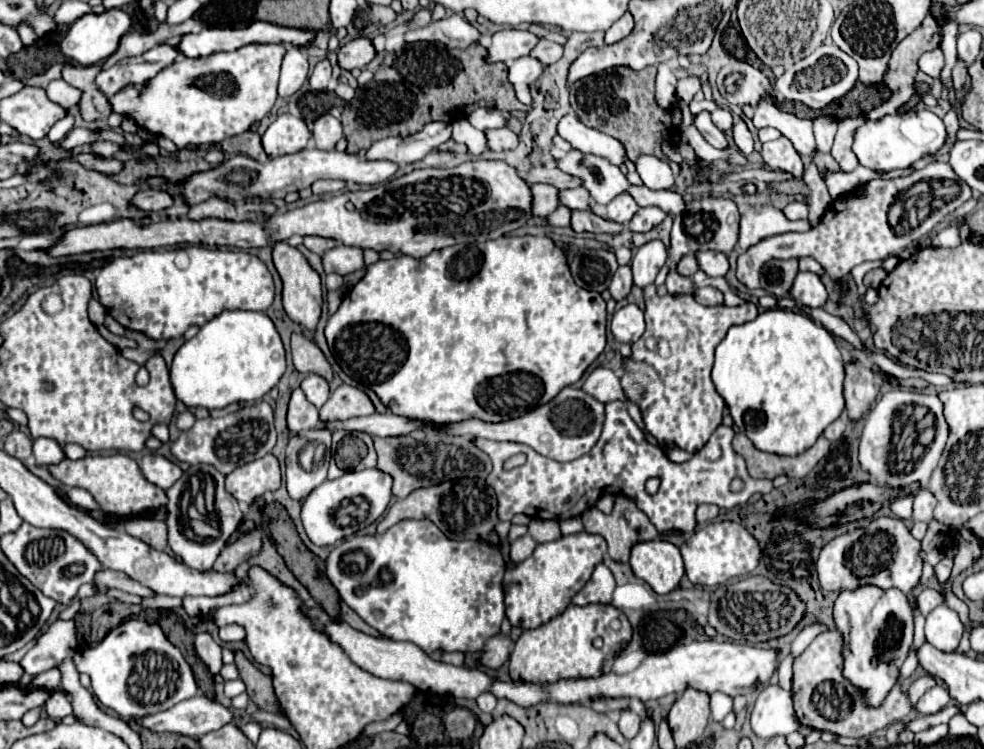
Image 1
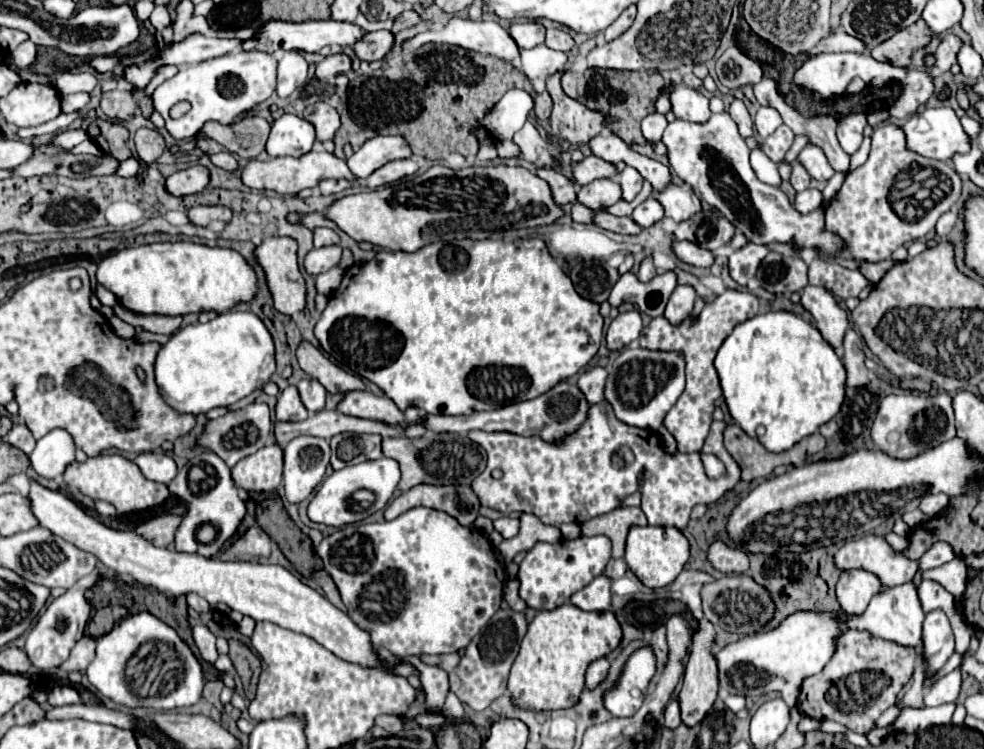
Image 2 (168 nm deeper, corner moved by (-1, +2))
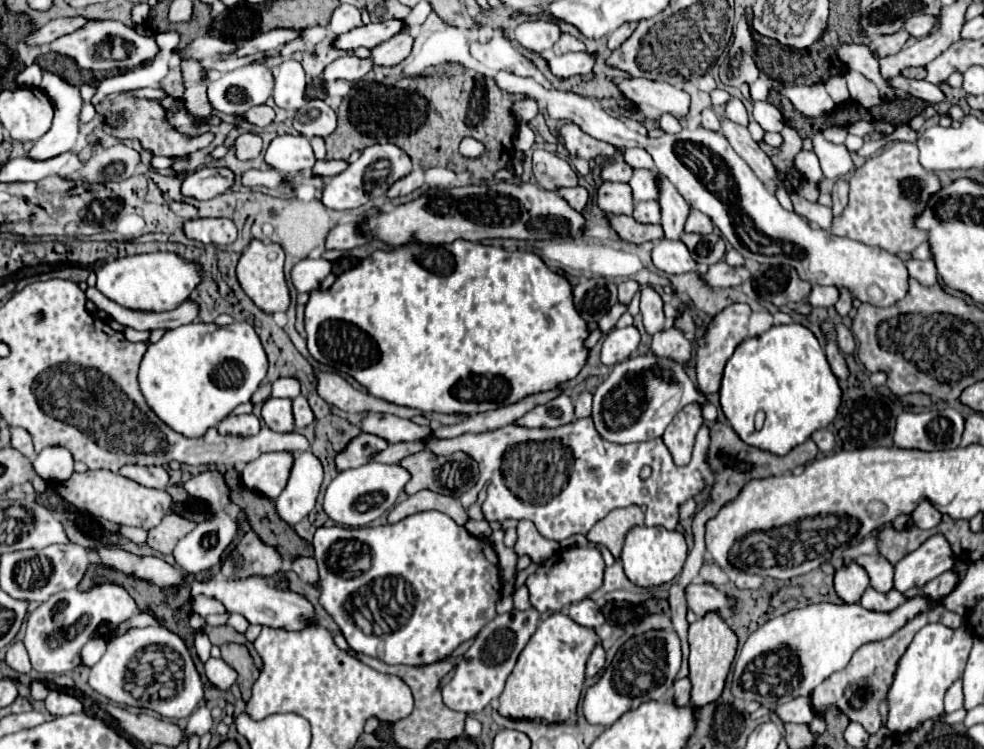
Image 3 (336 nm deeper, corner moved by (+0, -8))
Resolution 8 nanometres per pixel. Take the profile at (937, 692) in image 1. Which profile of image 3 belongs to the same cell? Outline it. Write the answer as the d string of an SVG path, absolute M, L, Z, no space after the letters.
M955 681L947 695L945 695L945 713L953 713L963 707L963 691L961 691L961 681Z

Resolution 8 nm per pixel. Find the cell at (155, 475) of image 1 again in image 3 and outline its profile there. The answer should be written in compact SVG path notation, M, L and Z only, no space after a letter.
M125 465L119 469L119 475L155 489L165 489L169 483L169 475L163 467L143 467L143 465Z

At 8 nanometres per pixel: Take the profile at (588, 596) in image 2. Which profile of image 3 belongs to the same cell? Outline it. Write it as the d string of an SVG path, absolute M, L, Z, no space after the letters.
M583 599L579 603L573 603L569 607L569 617L575 623L579 623L583 627L589 627L589 629L599 629L603 623L606 623L606 619L599 611L599 607L591 599Z

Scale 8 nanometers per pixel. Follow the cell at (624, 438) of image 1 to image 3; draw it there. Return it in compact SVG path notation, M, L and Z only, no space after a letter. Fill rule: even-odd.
M367 413L361 427L365 433L383 437L389 443L423 441L435 455L451 455L455 451L471 455L471 459L477 461L481 475L479 481L461 495L461 505L469 509L469 505L477 501L483 485L491 483L491 491L487 491L487 497L481 503L487 521L529 519L545 539L553 541L563 541L577 533L587 535L587 531L609 511L629 505L649 507L645 525L675 529L679 523L679 505L701 493L705 485L713 485L713 473L705 463L709 447L707 427L701 427L693 459L685 467L677 467L673 463L661 437L631 445L609 443L595 431L591 417L577 419L557 429L505 425L495 431L465 433L453 439L437 439L433 437L433 429L429 425L417 425L409 419L387 413ZM519 437L525 437L525 441L519 441ZM643 465L653 469L647 481L639 477Z

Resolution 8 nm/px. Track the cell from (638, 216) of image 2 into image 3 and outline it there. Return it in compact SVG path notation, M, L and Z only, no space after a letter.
M645 201L645 203L637 203L633 217L639 223L659 223L661 219L661 207L657 207L657 201Z

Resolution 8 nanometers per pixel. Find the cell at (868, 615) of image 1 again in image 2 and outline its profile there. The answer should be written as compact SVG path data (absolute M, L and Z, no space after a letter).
M862 569L842 571L840 581L836 585L840 607L844 613L850 615L862 615L866 611L866 605L870 603L870 597L874 597L874 593L880 591L882 591L882 583L878 581L878 577Z

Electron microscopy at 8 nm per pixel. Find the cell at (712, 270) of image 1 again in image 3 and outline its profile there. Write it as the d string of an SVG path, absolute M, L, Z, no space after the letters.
M661 239L659 243L655 243L651 257L653 265L665 273L689 273L695 269L695 261L681 241Z

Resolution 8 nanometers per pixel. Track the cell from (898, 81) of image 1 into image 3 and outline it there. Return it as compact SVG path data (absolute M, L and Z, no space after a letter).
M897 31L893 35L879 35L877 39L873 39L869 43L869 49L873 51L873 55L877 59L881 59L881 57L887 57L887 55L901 51L907 39L909 39L909 33L905 33L905 31Z

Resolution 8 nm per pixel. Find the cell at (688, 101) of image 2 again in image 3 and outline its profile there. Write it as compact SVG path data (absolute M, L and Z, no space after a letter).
M617 79L615 81L625 99L633 101L647 118L658 118L660 113L683 117L689 111L689 95L669 83L651 79Z

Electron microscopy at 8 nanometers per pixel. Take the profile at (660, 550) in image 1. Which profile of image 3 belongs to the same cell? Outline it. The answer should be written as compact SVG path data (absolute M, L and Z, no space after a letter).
M633 527L623 545L623 567L629 581L639 587L655 587L673 581L685 563L687 557L687 543L679 531L669 531L665 527Z

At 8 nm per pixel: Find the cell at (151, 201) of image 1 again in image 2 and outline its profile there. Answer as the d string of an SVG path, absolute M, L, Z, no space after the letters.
M188 167L184 171L176 171L166 179L166 191L174 197L186 197L204 191L208 185L208 169L206 167Z

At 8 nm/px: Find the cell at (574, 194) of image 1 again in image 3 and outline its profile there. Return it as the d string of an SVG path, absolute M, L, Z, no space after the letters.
M603 183L597 193L597 203L613 215L631 215L635 207L629 183Z

